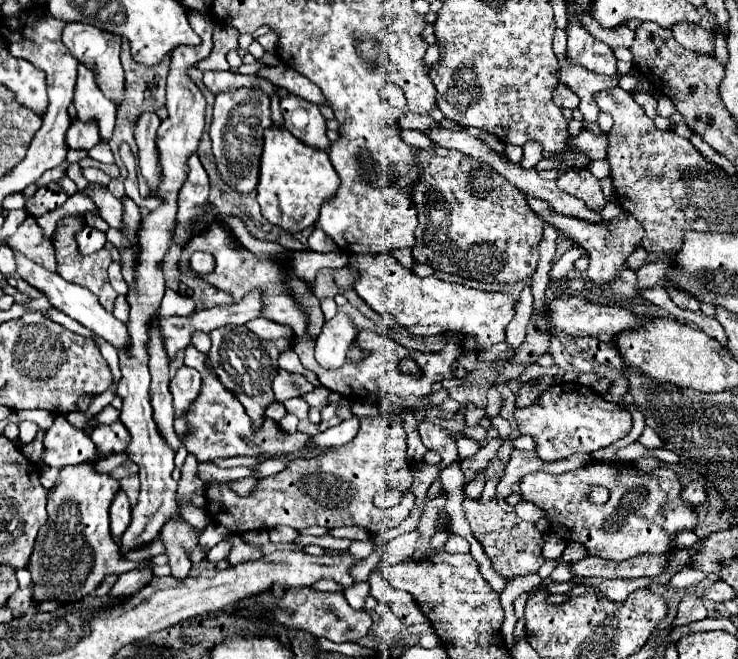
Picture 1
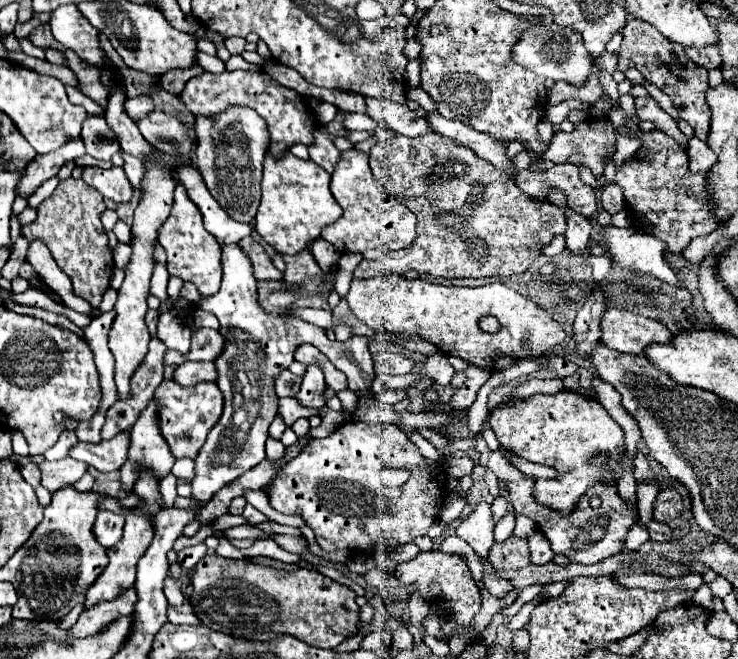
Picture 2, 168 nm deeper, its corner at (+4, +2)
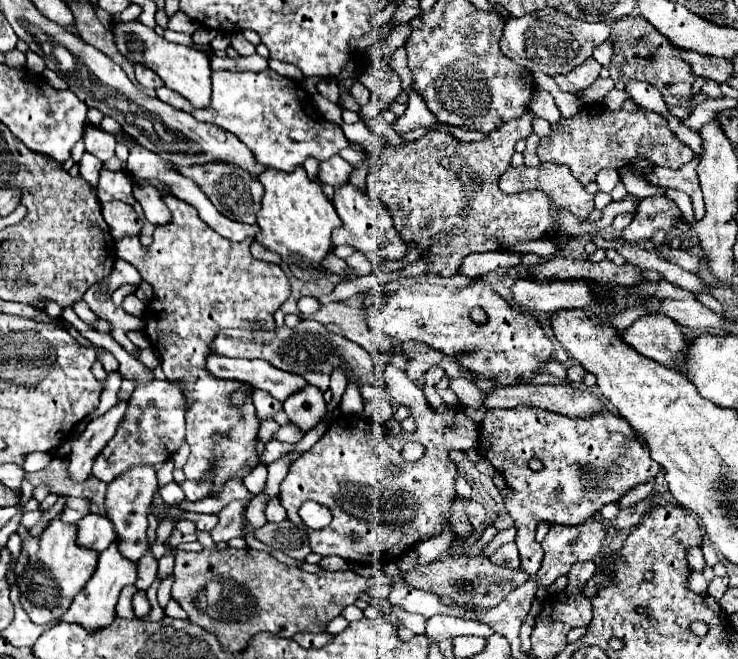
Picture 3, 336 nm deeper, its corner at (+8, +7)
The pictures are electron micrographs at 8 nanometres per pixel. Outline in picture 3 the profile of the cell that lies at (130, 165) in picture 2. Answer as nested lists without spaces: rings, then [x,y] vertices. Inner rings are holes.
[[[134,179],[134,197],[136,201],[142,205],[146,219],[154,225],[160,223],[168,223],[170,221],[170,211],[162,201],[162,195],[146,181],[138,181]]]

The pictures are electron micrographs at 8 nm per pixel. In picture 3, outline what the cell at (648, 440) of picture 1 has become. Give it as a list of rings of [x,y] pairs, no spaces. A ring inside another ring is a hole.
[[[650,479],[650,481],[646,481],[646,483],[640,483],[640,485],[632,487],[632,489],[622,497],[622,507],[626,507],[626,505],[630,505],[630,503],[638,503],[638,501],[646,499],[646,497],[654,491],[654,485],[656,485],[656,481],[654,481],[654,479]]]

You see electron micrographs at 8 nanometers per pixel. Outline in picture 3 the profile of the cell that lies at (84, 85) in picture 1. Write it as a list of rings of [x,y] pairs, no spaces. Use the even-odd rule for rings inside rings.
[[[86,125],[84,127],[84,145],[86,145],[86,151],[96,155],[100,161],[108,161],[114,157],[114,147],[116,147],[116,137],[110,135],[110,133],[104,133],[102,129],[94,127],[94,125]]]

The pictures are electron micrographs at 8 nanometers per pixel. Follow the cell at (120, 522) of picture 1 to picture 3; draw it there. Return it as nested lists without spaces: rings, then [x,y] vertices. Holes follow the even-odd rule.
[[[90,513],[78,521],[78,545],[90,547],[94,551],[104,551],[114,541],[114,527],[106,515]]]

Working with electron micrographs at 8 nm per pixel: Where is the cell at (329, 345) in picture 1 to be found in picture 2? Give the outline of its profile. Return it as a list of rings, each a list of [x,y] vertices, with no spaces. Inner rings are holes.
[[[310,364],[304,378],[302,378],[302,386],[300,392],[294,396],[298,400],[300,406],[304,408],[322,408],[326,404],[324,392],[326,392],[326,382],[324,382],[324,374],[322,368],[316,364]]]

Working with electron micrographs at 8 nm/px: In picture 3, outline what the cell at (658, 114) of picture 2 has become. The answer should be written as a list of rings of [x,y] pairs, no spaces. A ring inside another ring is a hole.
[[[632,99],[624,101],[620,111],[610,111],[604,105],[588,103],[580,109],[578,115],[574,115],[572,119],[562,119],[558,125],[552,127],[548,121],[536,117],[534,133],[542,137],[536,149],[540,161],[568,165],[572,175],[584,185],[594,181],[600,169],[606,167],[620,169],[630,161],[634,161],[634,157],[646,157],[654,165],[670,167],[670,169],[678,169],[694,157],[690,147],[686,147],[674,133],[670,133],[666,117],[652,111],[642,111],[640,107],[636,107],[636,103],[632,103]]]

